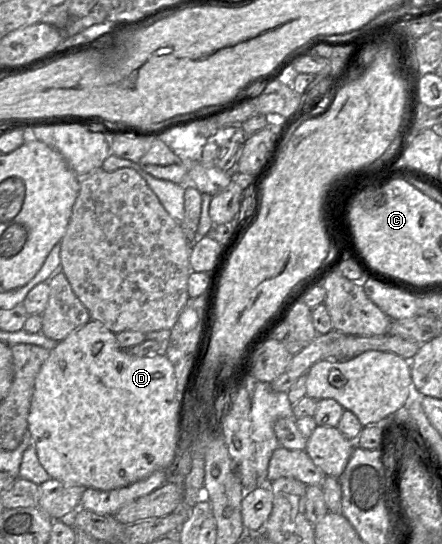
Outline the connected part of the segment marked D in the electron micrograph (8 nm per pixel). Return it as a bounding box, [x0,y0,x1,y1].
[28,320,189,491]

